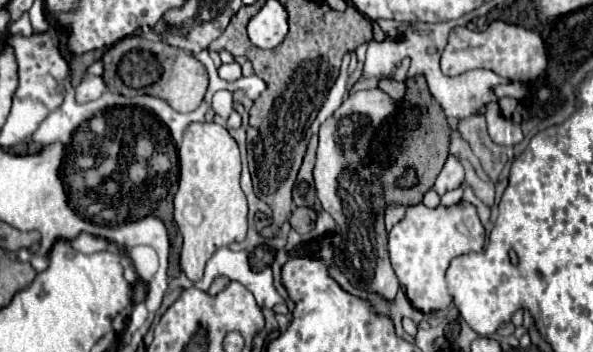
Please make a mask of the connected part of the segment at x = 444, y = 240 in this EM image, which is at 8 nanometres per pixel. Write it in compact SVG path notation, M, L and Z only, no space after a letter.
M423 203L407 207L405 219L397 223L389 235L389 255L393 271L399 283L405 285L405 293L413 307L423 313L447 309L451 295L445 283L445 271L451 259L481 251L485 245L485 229L477 217L477 209L469 203L457 203L455 207L429 209Z

